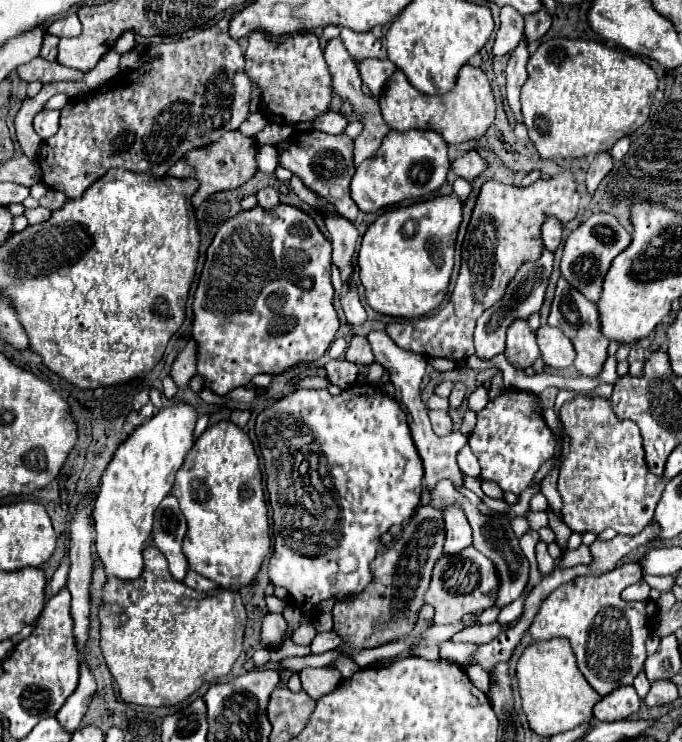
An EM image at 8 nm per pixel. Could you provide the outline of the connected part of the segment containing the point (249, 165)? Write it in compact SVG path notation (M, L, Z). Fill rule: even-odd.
M238 130L226 132L222 136L222 140L214 142L206 148L190 150L166 174L174 176L174 178L194 178L200 182L198 190L192 196L192 206L198 208L210 194L220 192L220 190L234 190L256 174L256 144L252 138L242 136Z

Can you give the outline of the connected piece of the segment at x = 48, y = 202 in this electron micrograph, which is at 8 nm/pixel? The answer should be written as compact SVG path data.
M50 188L42 198L40 198L40 206L48 208L48 210L58 210L62 204L66 202L66 194L60 190Z

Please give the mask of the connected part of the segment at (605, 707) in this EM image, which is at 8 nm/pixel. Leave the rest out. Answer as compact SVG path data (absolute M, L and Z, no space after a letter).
M620 686L610 694L602 696L602 700L598 700L592 710L600 722L614 722L634 714L640 708L640 702L642 700L632 686Z

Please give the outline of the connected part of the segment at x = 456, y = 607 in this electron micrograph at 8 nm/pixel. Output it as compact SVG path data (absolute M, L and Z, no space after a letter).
M474 546L466 548L466 552L460 552L458 556L442 556L432 572L432 582L426 592L426 604L434 606L436 624L454 624L464 614L480 612L496 602L500 590L500 574L496 564L480 554Z

